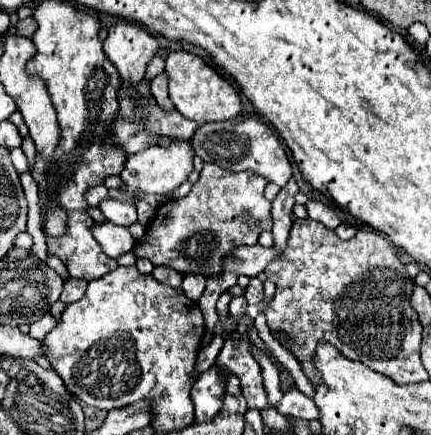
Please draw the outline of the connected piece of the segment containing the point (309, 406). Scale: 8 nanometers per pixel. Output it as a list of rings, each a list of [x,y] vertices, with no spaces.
[[[291,383],[285,393],[283,399],[277,405],[277,411],[287,415],[287,417],[295,417],[295,419],[317,419],[317,407],[315,403],[303,395],[295,383]]]

